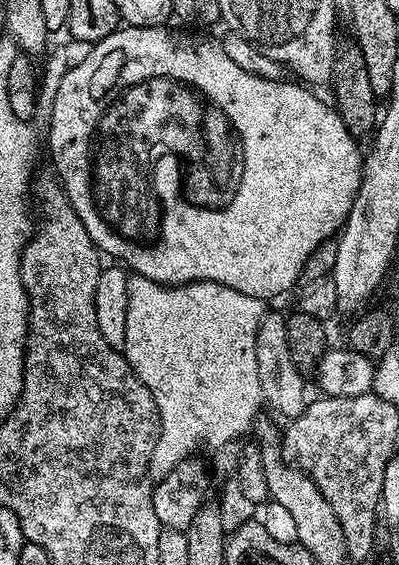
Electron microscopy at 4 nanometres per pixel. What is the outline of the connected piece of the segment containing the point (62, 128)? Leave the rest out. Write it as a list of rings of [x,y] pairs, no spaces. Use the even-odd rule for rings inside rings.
[[[121,26],[113,34],[109,34],[104,40],[100,40],[94,45],[92,53],[89,54],[85,62],[81,62],[79,66],[74,66],[64,77],[57,80],[54,85],[55,101],[51,104],[51,129],[47,132],[47,144],[51,147],[51,160],[55,163],[57,179],[63,189],[63,193],[67,196],[67,201],[73,206],[73,210],[77,214],[77,218],[81,218],[81,226],[85,226],[85,230],[89,234],[89,238],[93,241],[96,248],[104,257],[112,256],[112,261],[118,262],[122,267],[130,270],[136,276],[143,276],[147,280],[152,280],[164,286],[178,286],[180,284],[189,284],[197,280],[216,280],[218,284],[223,284],[227,288],[233,290],[241,290],[241,294],[249,294],[255,296],[258,300],[266,301],[267,296],[279,296],[282,292],[287,292],[295,283],[300,283],[303,275],[303,263],[309,258],[309,254],[313,254],[313,250],[317,250],[319,244],[323,244],[326,240],[332,239],[342,229],[344,222],[347,221],[349,210],[353,206],[353,202],[357,198],[357,190],[359,183],[363,177],[363,158],[364,153],[359,152],[360,141],[352,136],[350,130],[345,126],[345,122],[335,111],[330,103],[327,104],[323,100],[318,100],[314,96],[310,87],[304,86],[302,83],[294,82],[290,84],[286,78],[278,80],[267,80],[263,76],[257,74],[249,74],[249,70],[241,70],[241,66],[237,66],[237,62],[233,62],[233,58],[229,58],[229,54],[225,54],[222,43],[211,40],[202,40],[199,36],[183,36],[179,37],[177,33],[170,32],[170,27],[160,26],[158,28],[133,28],[130,26]]]

